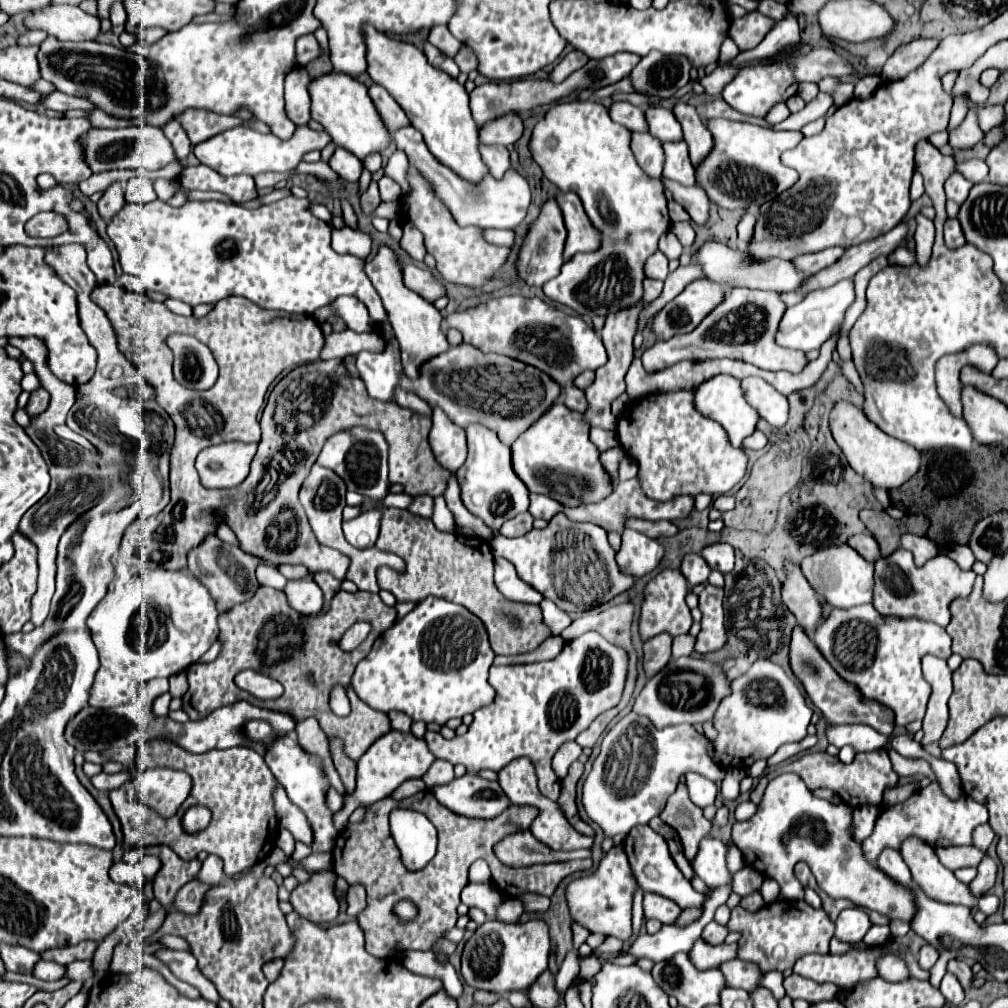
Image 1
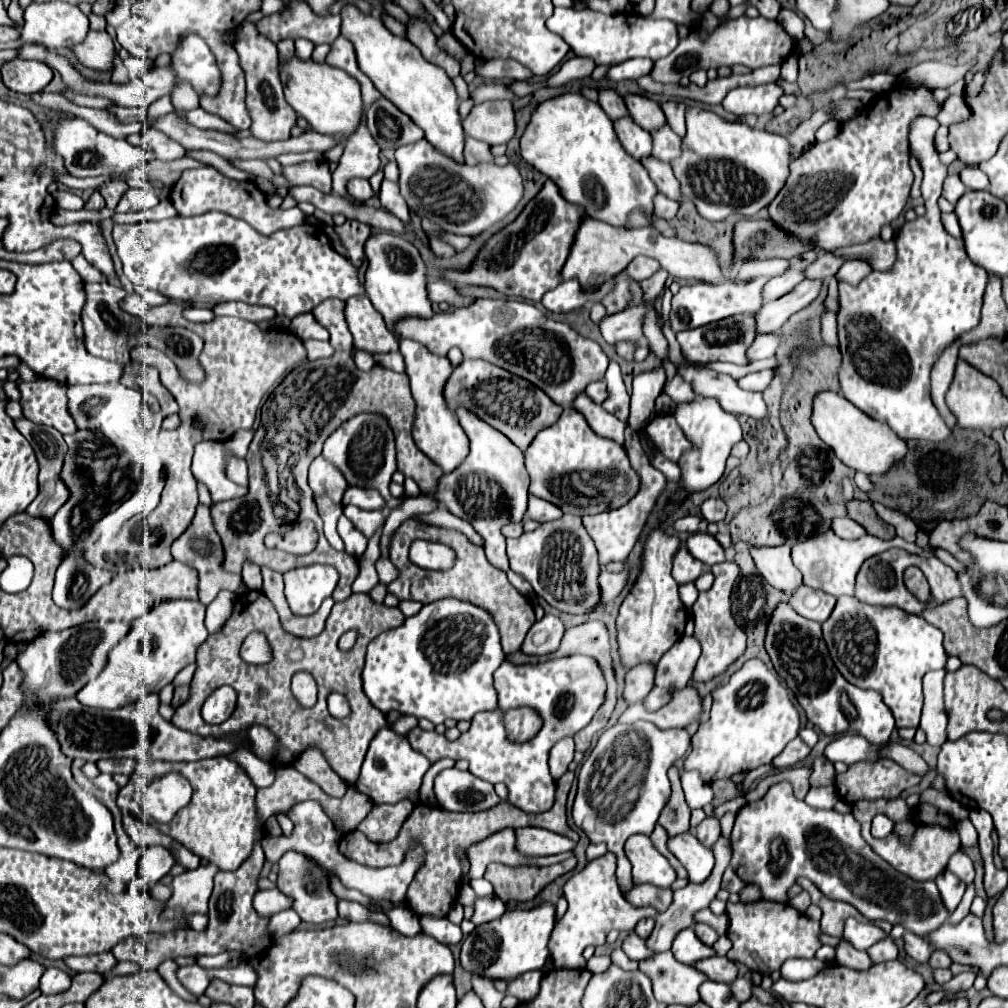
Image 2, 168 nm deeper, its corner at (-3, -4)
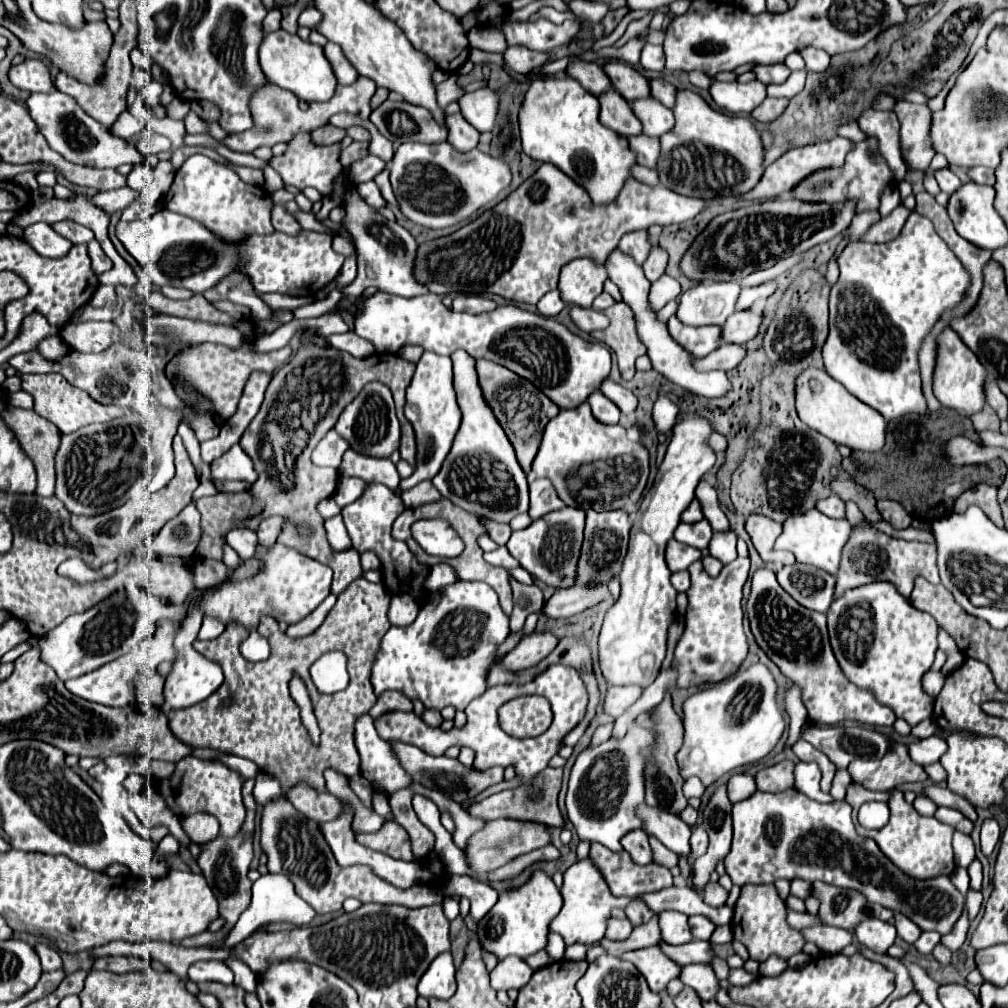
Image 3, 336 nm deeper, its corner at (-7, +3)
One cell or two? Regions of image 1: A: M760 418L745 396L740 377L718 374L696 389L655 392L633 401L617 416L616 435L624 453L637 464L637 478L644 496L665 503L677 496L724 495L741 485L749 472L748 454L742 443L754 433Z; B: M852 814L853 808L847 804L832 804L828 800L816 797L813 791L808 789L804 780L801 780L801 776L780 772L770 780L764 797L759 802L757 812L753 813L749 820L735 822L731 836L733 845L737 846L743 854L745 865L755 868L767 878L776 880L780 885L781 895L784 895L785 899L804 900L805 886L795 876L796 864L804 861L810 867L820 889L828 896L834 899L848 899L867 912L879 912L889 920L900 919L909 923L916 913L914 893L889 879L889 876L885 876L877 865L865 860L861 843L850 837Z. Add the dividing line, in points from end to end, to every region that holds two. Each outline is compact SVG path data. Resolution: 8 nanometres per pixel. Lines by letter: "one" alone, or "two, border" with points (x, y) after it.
A: two, border (695, 389), (695, 406), (721, 425), (733, 446), (741, 447)
B: one

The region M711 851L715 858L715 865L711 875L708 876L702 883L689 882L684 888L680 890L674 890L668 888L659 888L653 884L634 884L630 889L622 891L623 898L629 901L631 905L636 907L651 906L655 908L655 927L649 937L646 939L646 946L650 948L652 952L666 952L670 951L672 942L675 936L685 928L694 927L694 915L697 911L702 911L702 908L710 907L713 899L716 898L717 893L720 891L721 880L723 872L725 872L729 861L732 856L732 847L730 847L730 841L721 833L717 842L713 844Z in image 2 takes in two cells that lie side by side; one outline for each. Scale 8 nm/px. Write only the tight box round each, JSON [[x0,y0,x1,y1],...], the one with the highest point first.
[[646,833,732,952],[622,884,672,913]]

